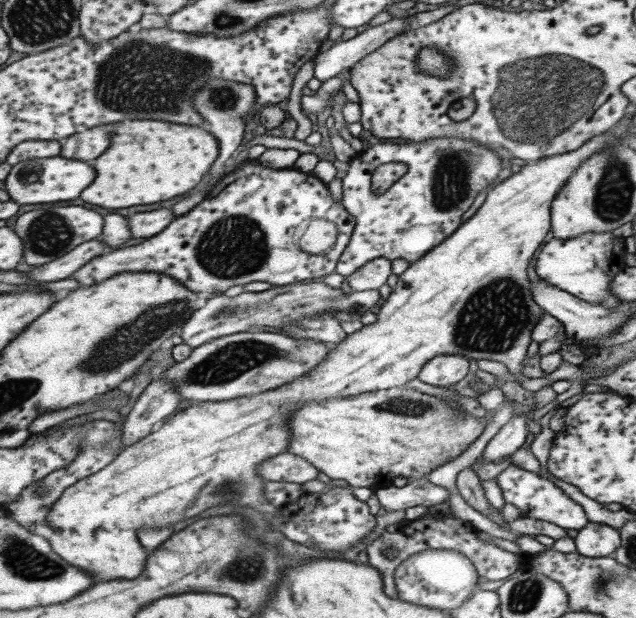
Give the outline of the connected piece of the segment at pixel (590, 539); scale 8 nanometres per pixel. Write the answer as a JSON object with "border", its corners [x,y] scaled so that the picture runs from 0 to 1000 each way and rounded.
{"border":[[[925,845],[899,872],[906,893],[914,900],[945,903],[958,900],[973,883],[975,864],[953,848]]]}

